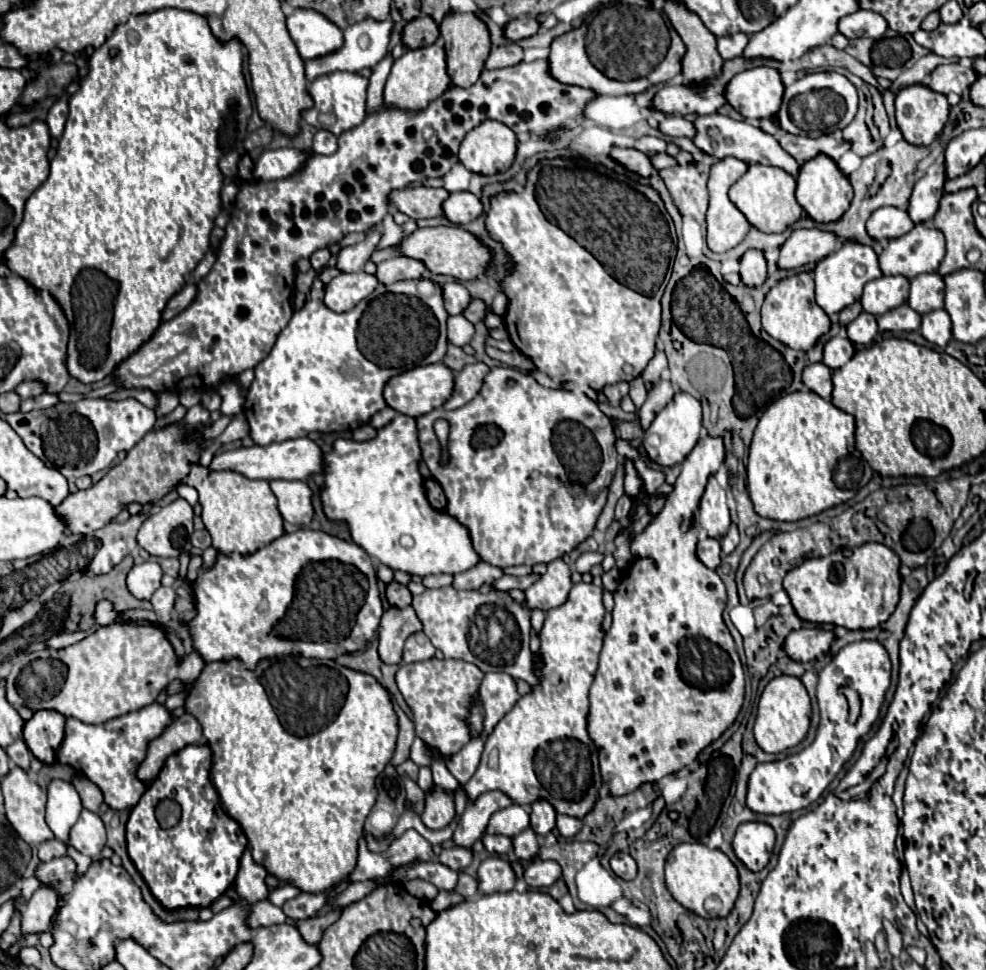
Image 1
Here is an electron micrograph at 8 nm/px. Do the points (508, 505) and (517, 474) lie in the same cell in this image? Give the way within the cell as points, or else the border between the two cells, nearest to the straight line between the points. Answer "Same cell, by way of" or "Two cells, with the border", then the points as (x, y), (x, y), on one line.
Same cell, by way of (514, 490)

